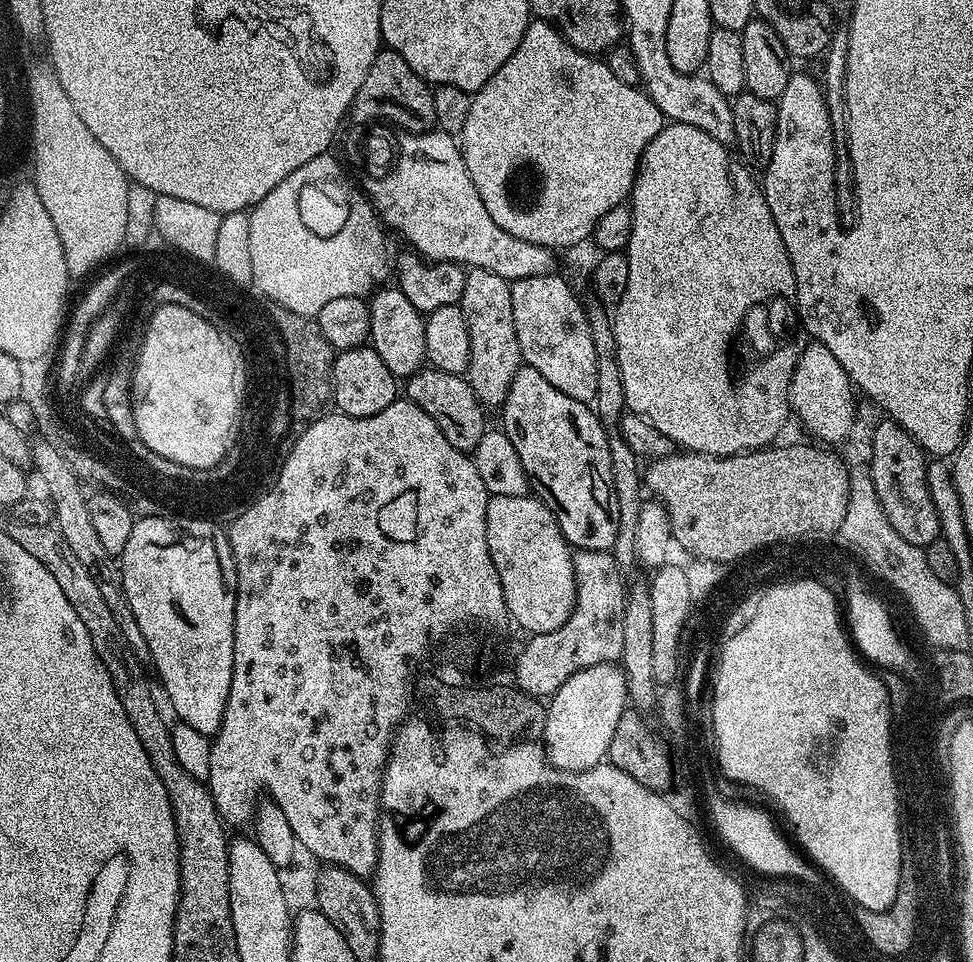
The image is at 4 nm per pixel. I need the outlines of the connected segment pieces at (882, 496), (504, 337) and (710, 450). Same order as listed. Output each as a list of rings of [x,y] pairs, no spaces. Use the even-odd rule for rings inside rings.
[[[884,418],[873,430],[872,460],[868,469],[878,494],[878,502],[882,502],[886,518],[890,518],[890,526],[894,526],[894,530],[898,530],[906,542],[926,549],[930,542],[941,539],[938,510],[934,510],[934,498],[930,498],[926,453],[897,420]]]
[[[471,267],[465,273],[460,305],[470,330],[471,362],[466,373],[469,384],[485,407],[501,407],[510,382],[523,363],[514,330],[511,283],[488,270]]]
[[[675,122],[665,123],[664,129],[646,146],[630,193],[632,229],[626,249],[630,278],[626,278],[626,294],[622,294],[612,316],[614,342],[618,350],[618,366],[622,370],[622,390],[627,411],[638,414],[646,418],[646,422],[658,426],[658,430],[662,430],[662,434],[666,434],[666,438],[670,438],[673,445],[680,447],[681,444],[684,447],[681,449],[705,456],[738,456],[767,448],[775,441],[772,439],[779,434],[784,419],[790,416],[789,392],[792,375],[806,345],[806,333],[798,323],[794,270],[786,246],[782,242],[782,234],[778,234],[778,226],[770,214],[770,206],[766,206],[766,198],[757,177],[755,180],[752,177],[755,175],[728,151],[725,144],[710,138],[710,134],[694,126]],[[756,304],[764,304],[760,308],[760,316],[764,319],[760,324],[762,331],[780,332],[783,328],[788,331],[788,337],[781,344],[763,344],[760,340],[748,340],[744,344],[743,338],[740,337],[744,332],[744,312]]]

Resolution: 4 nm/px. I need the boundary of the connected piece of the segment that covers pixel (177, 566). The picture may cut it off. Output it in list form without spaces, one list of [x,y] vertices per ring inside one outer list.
[[[141,516],[133,523],[130,542],[126,542],[126,550],[118,558],[126,602],[134,610],[139,639],[144,639],[152,655],[152,664],[176,711],[175,719],[209,738],[220,731],[230,698],[236,621],[236,597],[229,581],[220,578],[218,562],[222,552],[216,548],[218,542],[210,538],[210,530],[194,522],[178,522],[170,516]]]

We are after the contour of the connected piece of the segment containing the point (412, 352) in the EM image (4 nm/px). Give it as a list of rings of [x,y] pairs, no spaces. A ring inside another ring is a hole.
[[[399,286],[388,287],[381,287],[370,300],[370,347],[376,351],[378,358],[382,358],[382,362],[386,362],[393,376],[407,378],[421,371],[426,364],[425,317],[417,308],[410,306],[410,298],[402,294]]]

